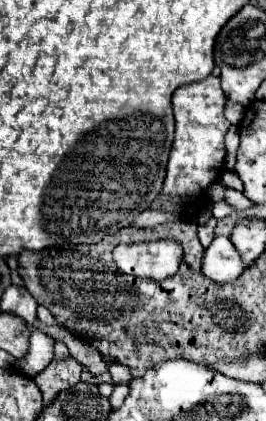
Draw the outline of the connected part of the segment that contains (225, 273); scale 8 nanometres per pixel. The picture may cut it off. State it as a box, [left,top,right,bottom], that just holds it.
[201,237,245,283]

